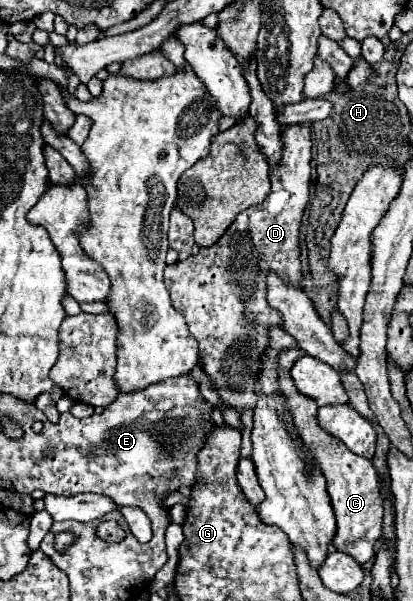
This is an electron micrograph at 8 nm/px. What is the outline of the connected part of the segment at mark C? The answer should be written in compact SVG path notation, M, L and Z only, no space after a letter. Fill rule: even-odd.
M284 350L278 354L278 390L286 396L286 406L294 418L294 426L298 430L298 436L304 440L304 444L312 450L314 458L318 460L318 466L326 478L326 490L336 514L336 536L334 546L340 552L346 552L354 556L360 564L368 562L374 556L374 544L382 536L382 494L378 476L374 470L374 464L368 458L362 458L354 454L352 450L346 450L338 438L326 434L322 426L318 426L318 404L312 398L306 398L298 392L294 386L294 380L290 378L290 366L296 362L296 358L302 356L302 350Z

